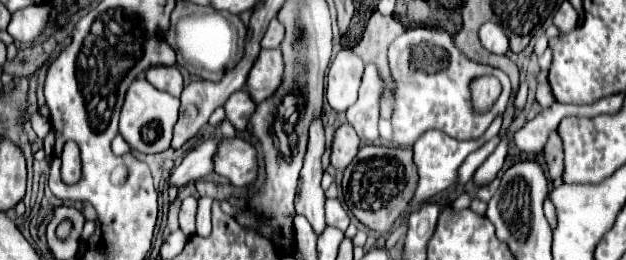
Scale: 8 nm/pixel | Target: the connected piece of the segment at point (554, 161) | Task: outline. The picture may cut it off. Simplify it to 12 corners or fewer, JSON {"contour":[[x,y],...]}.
{"contour":[[557,130],[545,144],[545,160],[555,186],[563,184],[563,142]]}

